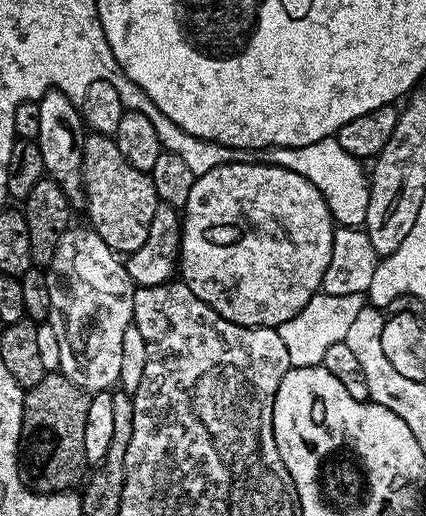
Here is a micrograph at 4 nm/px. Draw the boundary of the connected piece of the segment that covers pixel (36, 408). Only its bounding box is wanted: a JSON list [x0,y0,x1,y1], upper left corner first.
[20,370,90,492]

